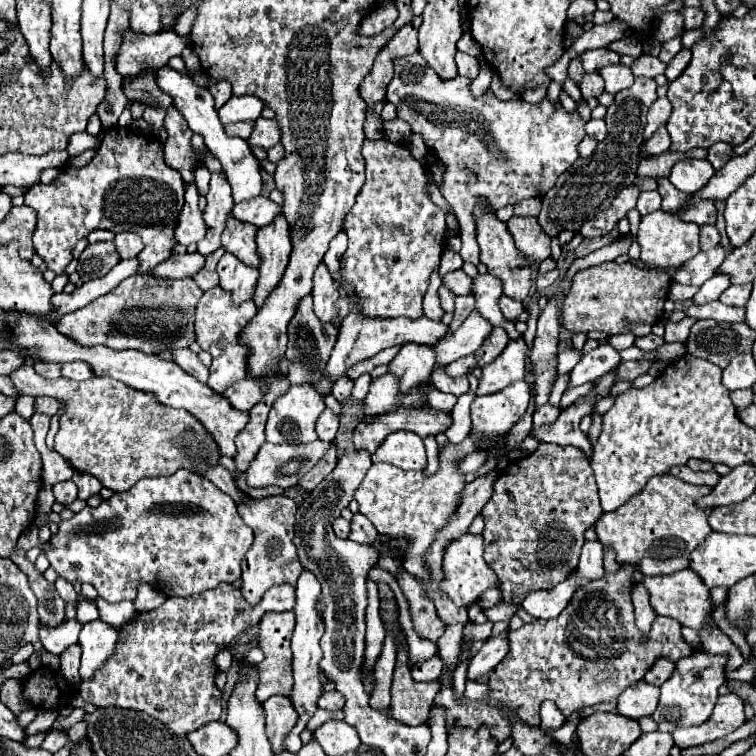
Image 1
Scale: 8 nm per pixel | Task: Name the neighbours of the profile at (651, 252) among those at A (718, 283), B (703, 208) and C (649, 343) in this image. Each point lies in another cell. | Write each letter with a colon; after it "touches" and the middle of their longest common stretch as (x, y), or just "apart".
A: apart
B: touches (679, 217)
C: apart

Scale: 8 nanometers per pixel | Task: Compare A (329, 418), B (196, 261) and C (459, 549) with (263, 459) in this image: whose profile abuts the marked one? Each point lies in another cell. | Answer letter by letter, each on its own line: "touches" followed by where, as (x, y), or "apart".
A: touches (325, 440)
B: apart
C: apart

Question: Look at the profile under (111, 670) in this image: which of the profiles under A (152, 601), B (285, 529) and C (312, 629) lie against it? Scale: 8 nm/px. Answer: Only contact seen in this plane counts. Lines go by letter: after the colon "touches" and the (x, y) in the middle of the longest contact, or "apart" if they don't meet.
A: touches (153, 608)
B: touches (263, 593)
C: touches (295, 596)

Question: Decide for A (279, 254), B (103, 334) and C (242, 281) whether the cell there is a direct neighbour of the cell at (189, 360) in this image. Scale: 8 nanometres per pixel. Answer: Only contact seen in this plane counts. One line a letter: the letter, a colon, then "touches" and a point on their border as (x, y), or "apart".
A: apart
B: touches (179, 348)
C: apart

